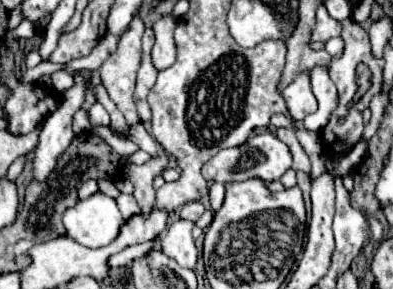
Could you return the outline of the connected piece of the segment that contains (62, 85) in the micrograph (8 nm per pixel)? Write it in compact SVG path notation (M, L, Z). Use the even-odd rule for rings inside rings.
M53 73L51 75L51 83L53 87L59 91L59 93L65 93L69 87L73 87L73 75L67 75L67 73Z

